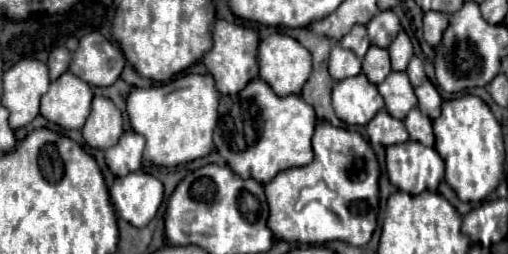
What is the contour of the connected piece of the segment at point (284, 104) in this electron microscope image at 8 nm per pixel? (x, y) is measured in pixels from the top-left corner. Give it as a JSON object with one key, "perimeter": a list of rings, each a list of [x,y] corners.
{"perimeter":[[[256,78],[234,96],[220,100],[220,118],[214,130],[214,146],[226,164],[242,178],[254,178],[260,184],[270,182],[278,172],[306,166],[312,160],[312,134],[316,126],[316,114],[302,96],[280,98],[272,88]]]}

